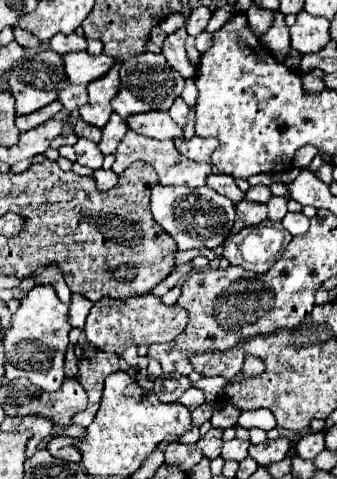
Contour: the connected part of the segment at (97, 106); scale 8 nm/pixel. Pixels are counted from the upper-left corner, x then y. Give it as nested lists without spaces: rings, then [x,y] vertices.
[[[115,63],[107,75],[97,79],[95,83],[89,83],[89,103],[79,109],[79,115],[85,123],[93,127],[105,127],[107,119],[113,113],[111,99],[119,93],[119,67],[121,63]]]

